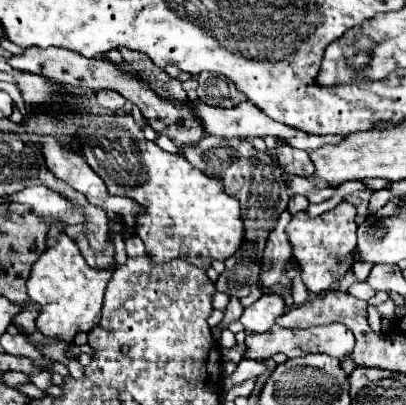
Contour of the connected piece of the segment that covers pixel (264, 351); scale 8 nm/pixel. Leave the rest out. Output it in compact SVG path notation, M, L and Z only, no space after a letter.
M327 324L327 326L315 326L315 328L283 328L283 326L273 326L273 330L263 332L263 334L249 334L247 340L247 358L271 358L275 354L285 354L287 358L299 358L299 356L307 356L307 354L327 354L327 356L335 356L335 358L343 358L347 354L351 354L353 346L355 346L355 336L353 332L343 326L343 324Z

